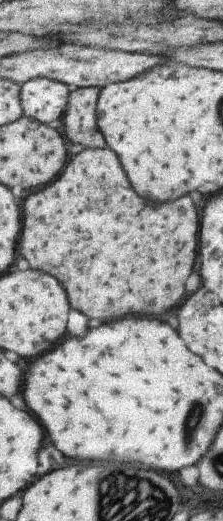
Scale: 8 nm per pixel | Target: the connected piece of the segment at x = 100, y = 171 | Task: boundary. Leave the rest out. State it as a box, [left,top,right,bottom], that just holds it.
[20,148,200,322]

